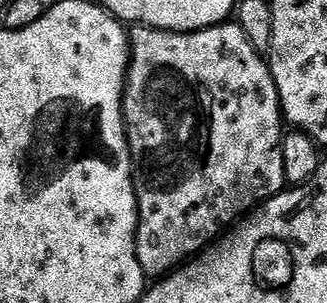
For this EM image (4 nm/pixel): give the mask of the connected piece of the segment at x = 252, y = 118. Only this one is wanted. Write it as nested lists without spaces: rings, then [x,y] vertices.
[[[236,23],[213,25],[191,33],[173,33],[163,29],[134,27],[129,30],[128,36],[130,38],[130,70],[126,73],[126,91],[122,94],[122,114],[126,120],[130,159],[134,163],[134,190],[138,200],[136,255],[140,259],[140,267],[147,278],[161,279],[183,263],[197,257],[211,243],[217,242],[235,222],[259,208],[262,202],[287,188],[282,154],[284,118],[280,95],[276,91],[276,83],[272,79],[267,58],[256,47],[252,47],[252,43],[248,43],[248,35],[244,35],[244,31]]]

